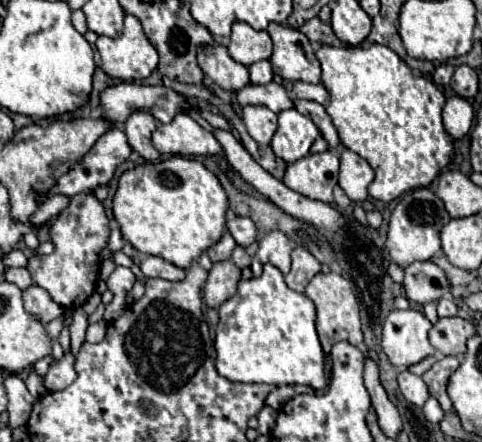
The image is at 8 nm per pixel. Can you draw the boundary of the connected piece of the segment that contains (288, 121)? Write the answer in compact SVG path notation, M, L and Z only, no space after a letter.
M287 109L279 113L279 127L271 139L271 149L283 161L295 163L309 153L317 137L319 129L309 117L301 115L297 109Z

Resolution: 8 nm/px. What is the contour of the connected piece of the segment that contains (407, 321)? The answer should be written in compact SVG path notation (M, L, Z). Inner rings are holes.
M393 309L383 323L383 351L387 353L391 365L409 367L409 365L423 361L425 357L435 355L435 347L429 343L429 337L427 337L429 329L431 329L431 323L427 321L427 317L421 311L417 311L417 309L405 309L405 311Z

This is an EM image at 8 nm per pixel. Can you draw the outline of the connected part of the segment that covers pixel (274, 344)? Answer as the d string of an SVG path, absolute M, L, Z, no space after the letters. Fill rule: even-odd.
M267 263L263 265L263 275L249 281L241 281L237 295L227 299L219 307L219 325L217 325L217 371L229 381L239 383L271 383L271 385L309 385L313 389L323 389L325 379L325 353L315 331L315 305L313 301L287 287L283 273Z

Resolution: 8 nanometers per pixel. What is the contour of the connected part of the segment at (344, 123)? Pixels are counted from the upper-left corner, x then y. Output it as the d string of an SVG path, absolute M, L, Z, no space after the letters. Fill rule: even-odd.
M321 45L321 49L319 49L315 55L317 55L317 59L319 59L319 63L321 63L321 69L323 69L323 79L321 79L321 81L323 81L325 89L327 89L329 95L331 95L331 103L329 103L329 107L327 107L327 113L329 113L333 125L335 125L337 131L339 131L341 143L343 143L347 149L351 149L351 151L355 151L357 155L361 155L361 157L371 165L371 169L375 171L375 179L373 179L373 183L369 185L369 195L371 195L373 199L393 201L393 199L401 197L403 193L407 193L407 191L411 191L411 189L427 187L427 185L439 175L439 171L449 165L451 155L453 155L453 139L447 135L447 131L445 131L445 127L443 127L443 117L441 117L441 111L443 111L443 105L445 105L445 97L443 97L443 93L441 93L429 79L425 79L425 77L415 77L415 75L411 73L411 69L397 57L397 53L393 53L393 51L387 49L385 45L371 45L369 49L365 49L365 47L331 47L331 45Z

